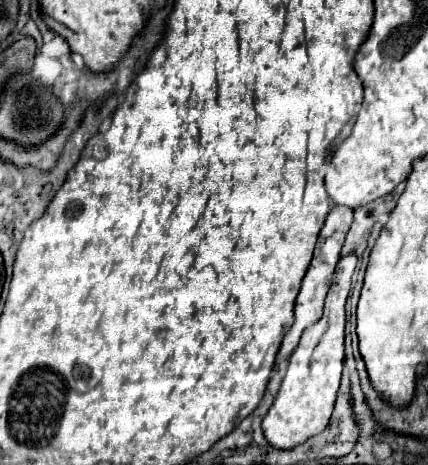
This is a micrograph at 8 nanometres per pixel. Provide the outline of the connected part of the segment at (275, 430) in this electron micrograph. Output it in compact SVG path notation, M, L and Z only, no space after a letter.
M346 255L338 261L330 291L324 301L322 319L312 325L300 339L300 345L290 357L288 371L282 379L280 393L264 417L262 429L266 441L274 449L294 449L306 443L310 437L322 433L328 427L328 419L334 409L336 393L342 379L344 363L344 303L350 293L352 273L356 267L356 255Z

